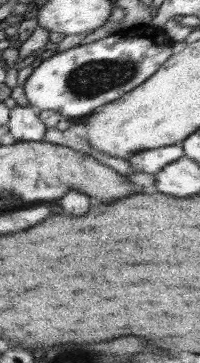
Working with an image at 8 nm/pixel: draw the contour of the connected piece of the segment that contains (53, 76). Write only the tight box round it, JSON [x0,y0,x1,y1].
[24,30,174,120]

